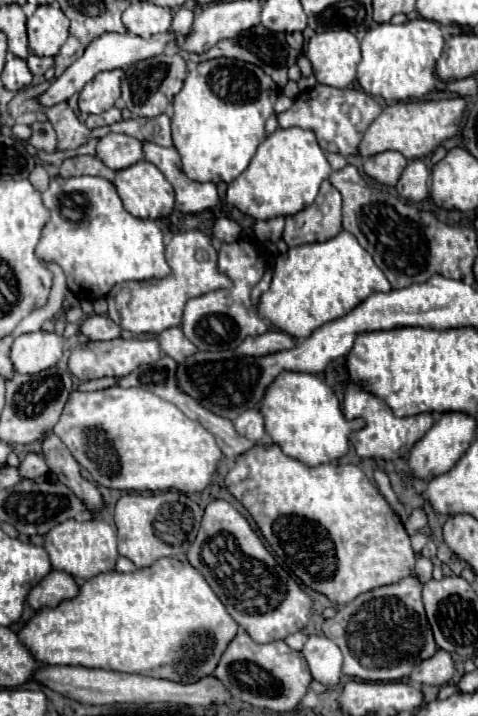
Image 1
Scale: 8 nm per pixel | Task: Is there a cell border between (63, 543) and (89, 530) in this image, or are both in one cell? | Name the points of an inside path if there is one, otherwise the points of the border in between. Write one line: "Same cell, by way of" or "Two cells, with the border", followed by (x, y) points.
Same cell, by way of (80, 534)

